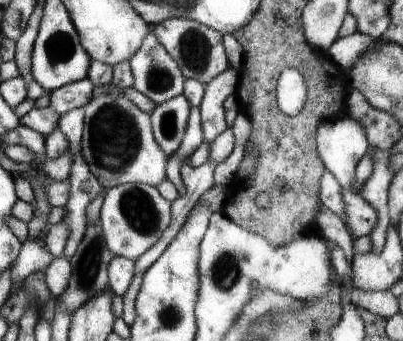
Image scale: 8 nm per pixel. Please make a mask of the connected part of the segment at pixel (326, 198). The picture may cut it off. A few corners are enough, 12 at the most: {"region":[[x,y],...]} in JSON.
{"region":[[330,170],[320,178],[318,196],[322,208],[342,222],[350,242],[358,236],[344,214],[342,184]]}

